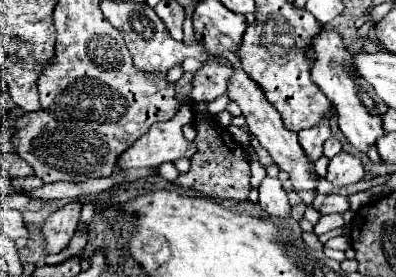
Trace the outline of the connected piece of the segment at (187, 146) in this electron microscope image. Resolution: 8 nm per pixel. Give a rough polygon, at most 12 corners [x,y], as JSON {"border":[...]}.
{"border":[[192,109],[156,123],[118,165],[158,167],[180,157],[190,159],[196,145],[186,141],[182,125]]}

